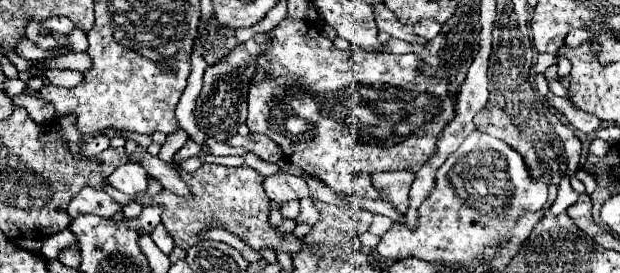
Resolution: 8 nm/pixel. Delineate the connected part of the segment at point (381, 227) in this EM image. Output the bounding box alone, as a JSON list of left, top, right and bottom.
[369,215,393,237]

